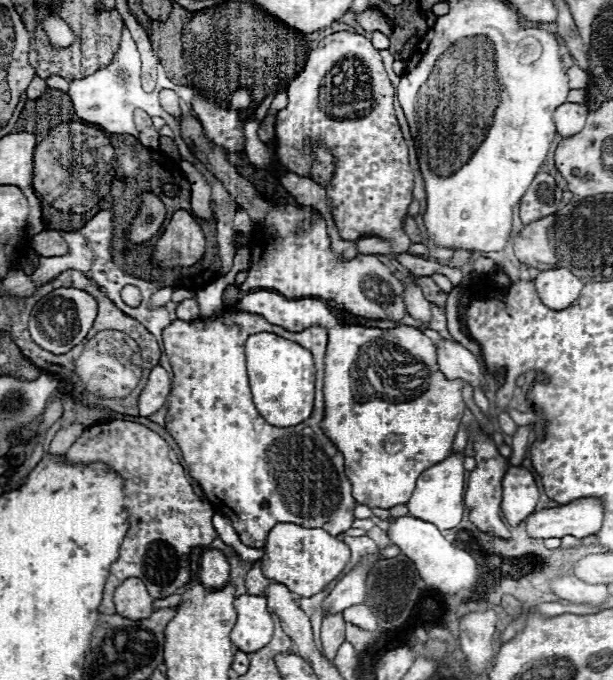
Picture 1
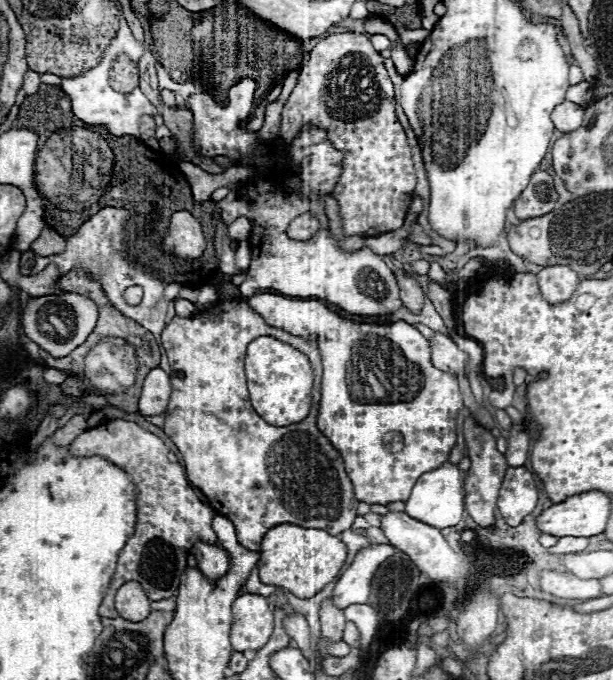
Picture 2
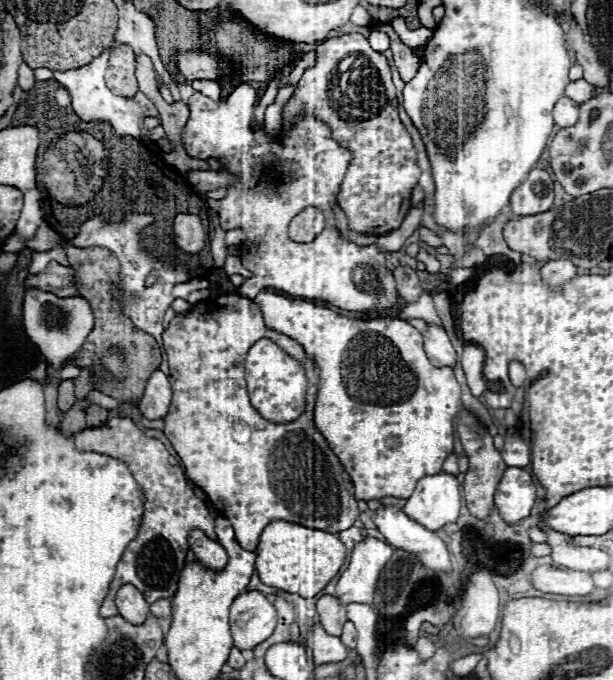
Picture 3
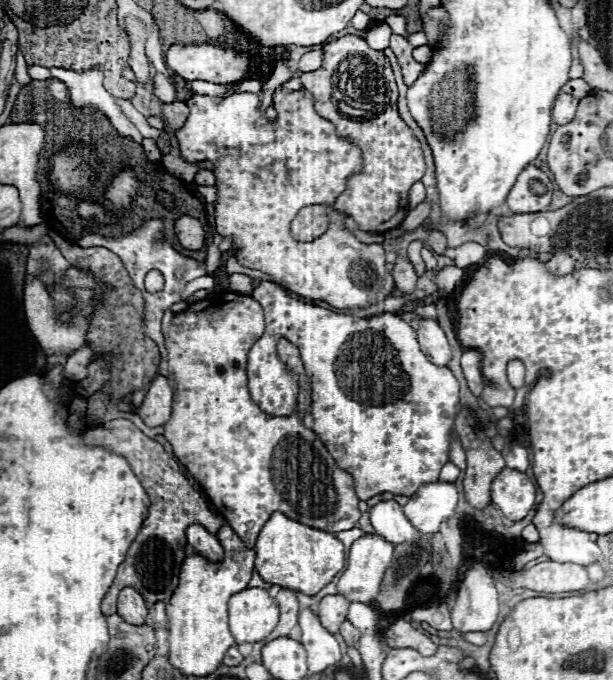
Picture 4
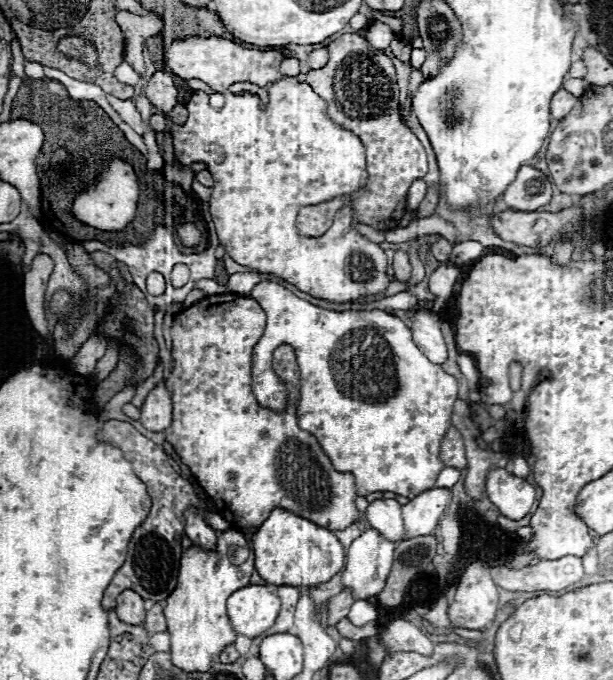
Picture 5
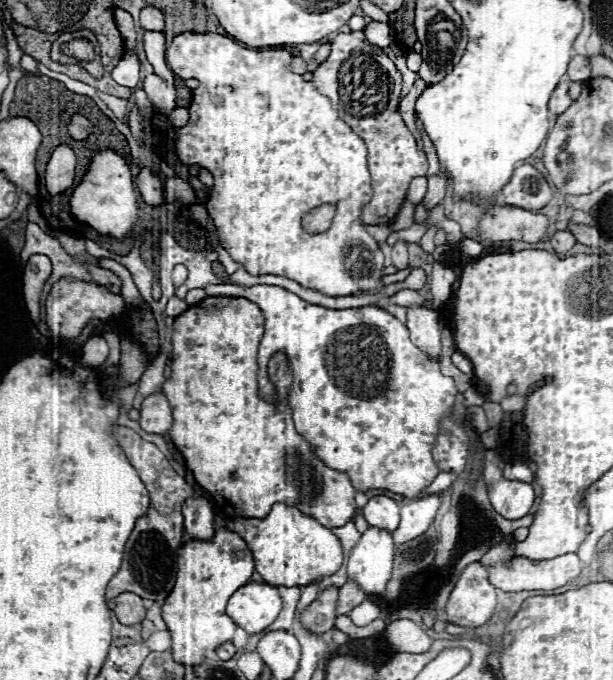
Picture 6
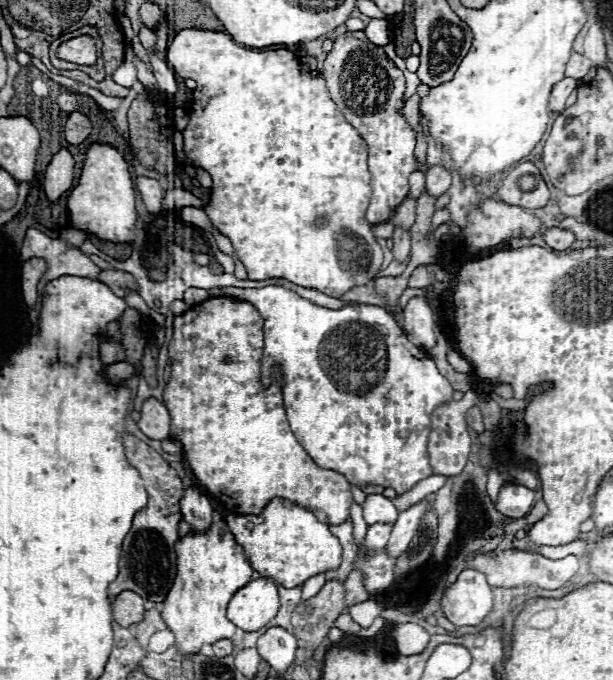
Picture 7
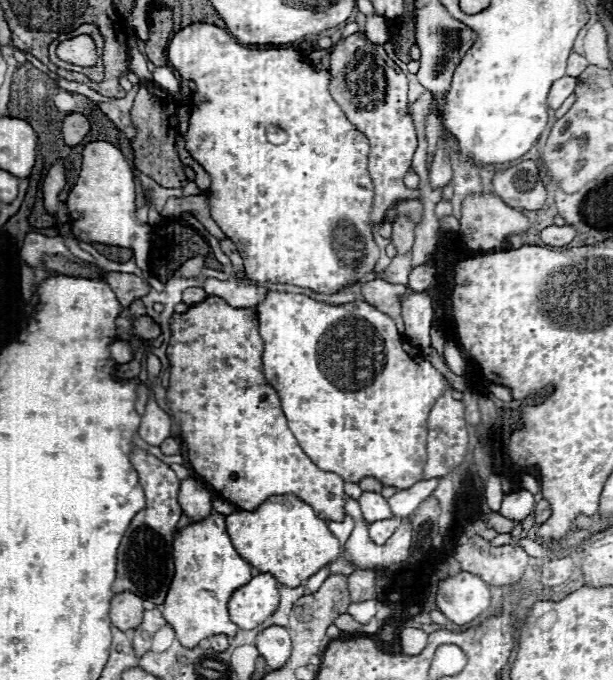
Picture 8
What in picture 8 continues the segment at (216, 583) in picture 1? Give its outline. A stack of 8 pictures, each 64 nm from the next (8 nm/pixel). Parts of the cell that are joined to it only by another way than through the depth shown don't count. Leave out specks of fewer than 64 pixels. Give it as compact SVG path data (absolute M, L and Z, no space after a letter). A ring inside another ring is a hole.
M198 478L182 480L178 502L192 522L202 522L212 512L212 494Z

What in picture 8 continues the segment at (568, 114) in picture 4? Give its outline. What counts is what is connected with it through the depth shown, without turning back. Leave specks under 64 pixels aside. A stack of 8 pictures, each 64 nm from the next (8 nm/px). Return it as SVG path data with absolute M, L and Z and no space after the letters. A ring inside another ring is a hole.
M564 76L564 78L556 80L550 88L550 94L548 94L548 106L552 110L560 108L562 102L574 92L574 88L576 88L576 78L572 78L572 76Z

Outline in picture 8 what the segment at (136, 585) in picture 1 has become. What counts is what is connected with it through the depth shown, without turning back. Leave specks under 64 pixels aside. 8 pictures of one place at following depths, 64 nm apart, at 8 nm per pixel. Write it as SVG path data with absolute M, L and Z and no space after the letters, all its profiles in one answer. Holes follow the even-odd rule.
M120 592L112 598L112 608L110 608L110 620L116 628L120 630L130 630L136 628L142 622L144 608L142 608L142 598L132 594L132 592Z

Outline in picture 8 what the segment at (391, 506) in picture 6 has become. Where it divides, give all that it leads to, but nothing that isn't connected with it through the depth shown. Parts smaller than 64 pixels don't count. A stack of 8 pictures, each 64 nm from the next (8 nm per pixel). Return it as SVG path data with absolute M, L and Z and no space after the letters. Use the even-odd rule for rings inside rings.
M364 492L358 500L360 508L362 508L362 514L364 514L364 520L368 524L372 522L378 522L378 520L388 520L388 518L394 518L394 514L390 512L390 506L386 502L386 498L382 498L382 494L376 494L376 492Z

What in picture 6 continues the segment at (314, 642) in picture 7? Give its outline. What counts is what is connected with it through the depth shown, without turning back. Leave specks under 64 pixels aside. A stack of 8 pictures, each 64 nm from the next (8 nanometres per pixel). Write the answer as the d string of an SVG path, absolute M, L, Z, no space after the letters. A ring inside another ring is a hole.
M326 588L310 606L308 610L302 612L302 624L316 632L324 634L326 630L334 628L336 620L336 600L338 600L338 590L336 588Z

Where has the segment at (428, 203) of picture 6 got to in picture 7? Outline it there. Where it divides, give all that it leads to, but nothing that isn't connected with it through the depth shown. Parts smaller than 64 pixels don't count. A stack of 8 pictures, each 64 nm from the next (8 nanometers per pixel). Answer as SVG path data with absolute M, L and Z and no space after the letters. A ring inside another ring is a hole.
M434 166L426 170L426 192L434 198L440 198L450 188L450 170L444 166Z

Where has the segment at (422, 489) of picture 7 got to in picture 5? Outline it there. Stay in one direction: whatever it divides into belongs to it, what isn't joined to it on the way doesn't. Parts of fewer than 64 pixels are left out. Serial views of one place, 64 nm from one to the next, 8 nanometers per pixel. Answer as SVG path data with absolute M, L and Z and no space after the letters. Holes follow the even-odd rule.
M446 466L446 468L440 472L440 476L438 476L438 480L436 480L434 486L436 486L436 488L452 488L452 486L458 482L458 478L460 478L460 470Z

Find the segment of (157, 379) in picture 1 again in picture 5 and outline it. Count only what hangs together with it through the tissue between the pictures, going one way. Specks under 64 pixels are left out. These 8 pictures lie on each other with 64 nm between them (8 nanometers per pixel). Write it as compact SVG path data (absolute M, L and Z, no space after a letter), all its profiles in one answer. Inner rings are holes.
M164 382L156 384L156 388L146 396L140 408L140 422L148 430L166 430L172 422L172 400Z

